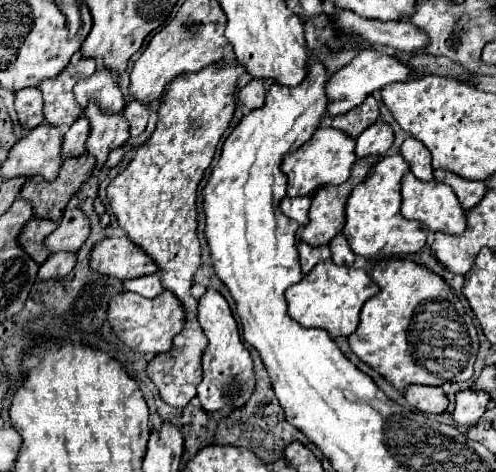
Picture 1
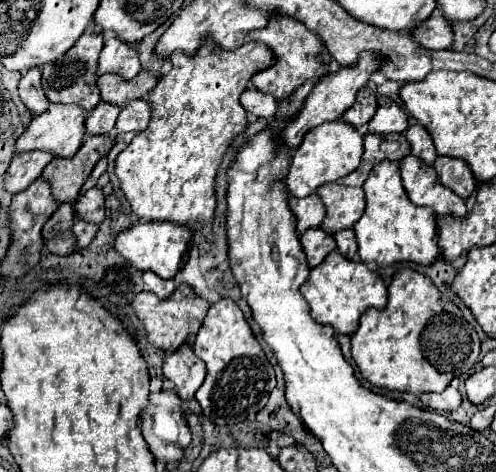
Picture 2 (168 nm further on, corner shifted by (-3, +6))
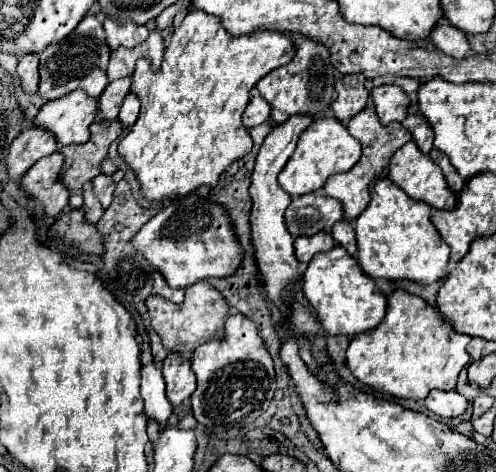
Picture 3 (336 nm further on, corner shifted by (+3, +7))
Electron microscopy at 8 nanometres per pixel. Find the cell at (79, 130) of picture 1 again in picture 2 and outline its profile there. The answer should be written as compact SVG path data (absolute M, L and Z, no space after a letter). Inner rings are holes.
M100 102L86 118L86 136L96 136L96 134L108 134L114 128L114 122L120 114L120 106L110 104L110 102Z

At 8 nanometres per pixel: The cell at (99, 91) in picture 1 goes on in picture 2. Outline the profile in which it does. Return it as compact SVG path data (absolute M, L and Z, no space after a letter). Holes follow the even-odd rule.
M110 36L104 42L100 62L98 62L98 76L106 72L118 72L124 78L134 78L142 68L136 46L120 40L118 36Z

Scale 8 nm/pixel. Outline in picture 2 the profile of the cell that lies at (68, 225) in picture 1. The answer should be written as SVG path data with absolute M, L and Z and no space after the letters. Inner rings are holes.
M90 188L84 196L80 196L76 204L78 218L86 218L90 222L100 224L104 220L104 192L100 188Z

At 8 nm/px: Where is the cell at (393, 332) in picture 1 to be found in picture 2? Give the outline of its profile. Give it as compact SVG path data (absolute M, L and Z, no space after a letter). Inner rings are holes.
M402 268L392 278L386 308L368 310L362 316L360 328L352 336L350 354L362 378L368 380L372 386L410 394L440 392L420 394L420 400L426 408L450 412L462 404L462 396L456 388L448 384L456 376L468 374L474 368L480 354L480 340L476 330L470 324L462 322L460 308L444 298L430 278L410 268Z

